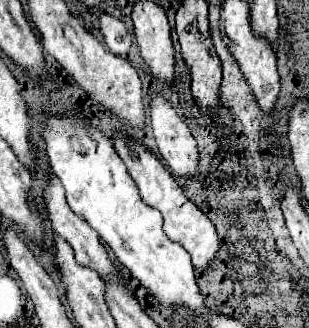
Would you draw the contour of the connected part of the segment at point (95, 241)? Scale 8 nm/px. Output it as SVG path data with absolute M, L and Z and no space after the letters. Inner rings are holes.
M51 175L51 183L49 183L49 187L45 189L43 195L45 195L45 201L47 201L49 217L51 217L51 221L53 221L53 231L55 231L57 235L61 235L61 237L73 247L75 261L77 261L79 265L85 265L85 267L97 271L101 277L109 277L109 273L117 273L117 277L123 277L121 271L119 271L119 269L113 265L113 261L109 259L105 247L101 245L101 241L99 241L99 237L97 237L97 233L95 233L79 215L75 215L73 209L67 205L65 189L63 189L63 185L57 181L57 177Z

